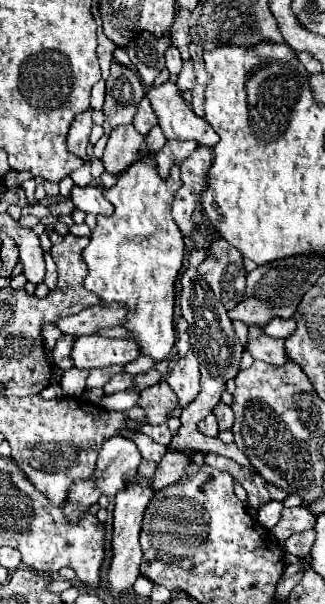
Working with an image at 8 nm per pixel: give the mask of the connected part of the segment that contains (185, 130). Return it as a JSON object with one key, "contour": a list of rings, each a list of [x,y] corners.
{"contour":[[[170,81],[162,85],[150,85],[146,97],[158,115],[158,125],[168,139],[196,139],[198,145],[214,147],[218,143],[218,133],[206,123],[206,119],[194,115],[194,111],[182,99],[178,87]]]}

